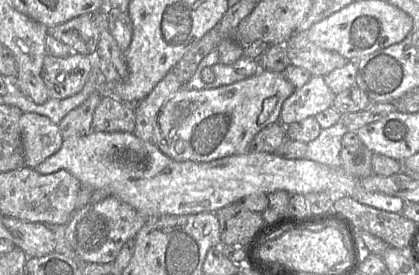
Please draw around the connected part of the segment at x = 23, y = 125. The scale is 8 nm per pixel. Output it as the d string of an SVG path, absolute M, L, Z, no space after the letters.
M23 113L19 120L25 166L36 168L62 146L58 124L36 113Z

